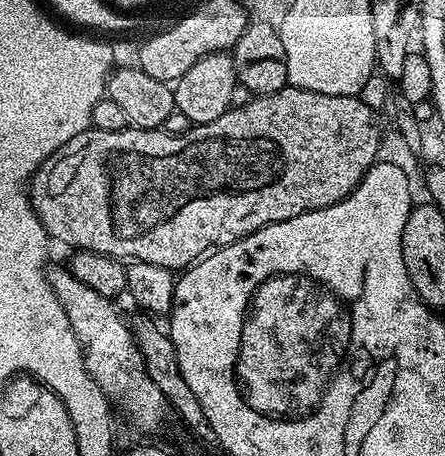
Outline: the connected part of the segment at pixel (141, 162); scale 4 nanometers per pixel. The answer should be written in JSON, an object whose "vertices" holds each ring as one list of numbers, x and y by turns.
{"vertices":[[284,87,278,91,271,91,267,95,257,95,250,103,240,105,234,105,229,110,223,113,223,117,215,117,215,121,207,121,206,123,199,123,190,126,190,131,181,131,178,135,168,135,168,130,158,129,156,131,148,131,142,127,124,127,121,131,115,133,107,133,106,131,94,131,92,129,79,133,75,137,71,137,71,141,67,141,65,147,60,147,50,158,49,162,44,163,39,170,33,174,33,178,29,185,29,198,35,209,35,213,39,217,39,221,43,225,43,229,49,234,50,240,56,241,57,239,61,243,66,243,69,249,76,249,79,251,94,251,95,253,103,253,104,255,110,255,112,259,120,259,122,261,136,261,139,263,150,263,151,265,163,265,168,271,177,273,186,267,192,267,198,259,209,254,210,251,231,245,235,241,239,241,243,237,247,237,251,233,255,233,259,229,263,229,267,225,272,223,278,223,279,221,287,221,291,217,299,217,303,213,308,211,314,211,315,209,327,209,327,205,335,205,339,201,343,201,355,190,356,187,361,184,361,179,369,172,370,167,374,163,378,162,379,155,377,150,381,147,381,127,377,124,378,112,374,108,368,107,362,101,361,98,355,95,348,95,347,97,331,97,331,93,311,93,307,89,299,89,298,87]]}

